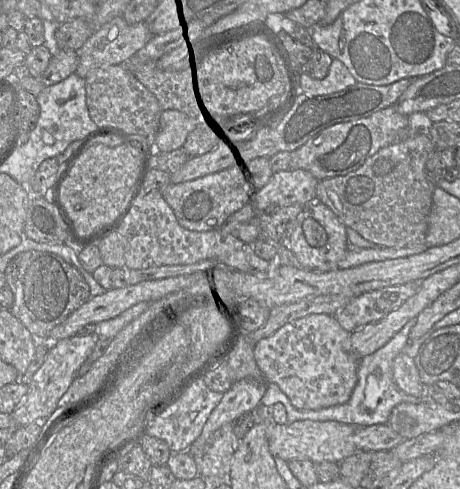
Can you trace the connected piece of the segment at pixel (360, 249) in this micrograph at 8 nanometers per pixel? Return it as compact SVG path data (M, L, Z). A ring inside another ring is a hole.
M351 228L346 229L349 248L345 257L339 262L338 268L346 269L363 264L365 261L382 261L399 257L407 257L424 252L428 244L417 245L410 248L378 248L372 242L362 238Z

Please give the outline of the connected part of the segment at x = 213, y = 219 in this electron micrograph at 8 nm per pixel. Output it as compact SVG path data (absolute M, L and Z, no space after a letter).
M233 163L228 168L206 176L182 182L170 183L162 195L183 228L203 232L220 228L236 211L246 205L254 193L247 163Z

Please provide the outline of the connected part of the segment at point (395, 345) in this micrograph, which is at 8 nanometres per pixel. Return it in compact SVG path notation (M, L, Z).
M415 319L408 321L405 326L374 353L359 357L358 381L350 399L340 405L335 405L319 410L297 409L293 406L288 396L275 383L267 383L266 392L261 399L261 404L272 408L276 403L284 405L287 413L287 424L299 420L336 421L355 426L356 428L375 424L387 424L393 409L402 402L419 403L423 398L408 395L398 388L393 380L392 364L395 357L403 352L409 343L409 333L415 324Z

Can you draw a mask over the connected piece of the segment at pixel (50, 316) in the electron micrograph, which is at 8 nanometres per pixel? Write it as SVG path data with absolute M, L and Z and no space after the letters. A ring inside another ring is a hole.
M22 252L9 262L4 274L14 295L10 311L37 340L47 340L54 327L92 297L82 274L61 256L51 252Z

